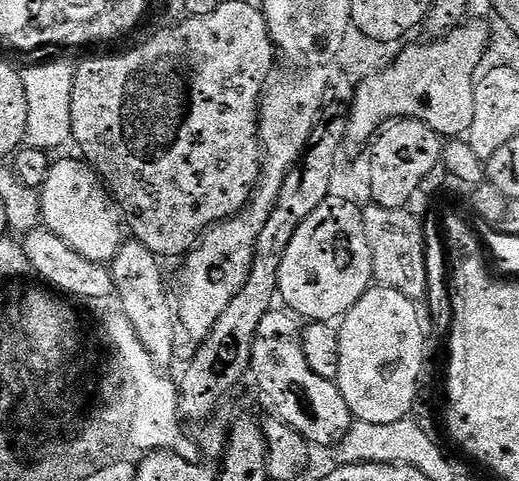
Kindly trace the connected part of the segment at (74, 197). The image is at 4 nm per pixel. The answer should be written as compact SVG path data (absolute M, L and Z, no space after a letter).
M76 156L55 159L48 167L39 197L45 231L61 238L68 249L96 263L109 263L116 256L126 239L126 225L112 193L86 160Z

